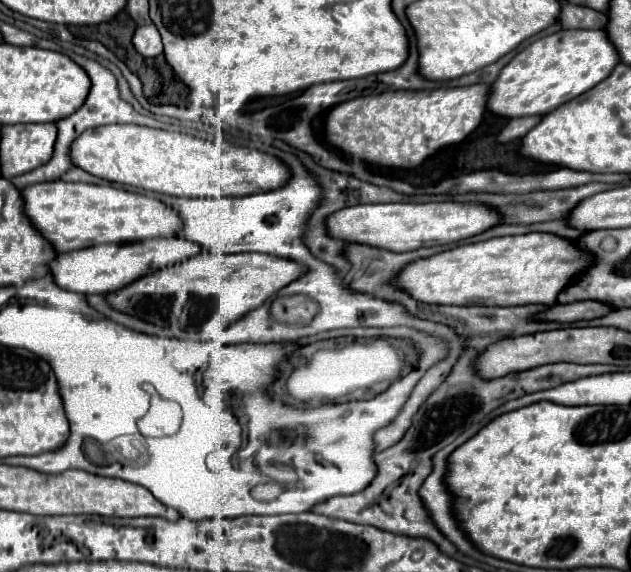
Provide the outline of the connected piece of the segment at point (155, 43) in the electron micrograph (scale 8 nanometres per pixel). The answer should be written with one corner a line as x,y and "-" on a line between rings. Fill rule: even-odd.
142,25
134,33
134,49
144,57
144,59
154,59
162,55
162,39
160,33
154,25

